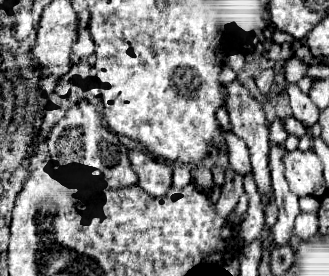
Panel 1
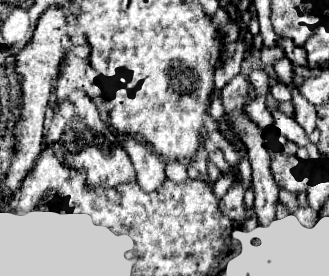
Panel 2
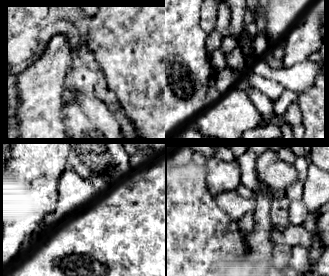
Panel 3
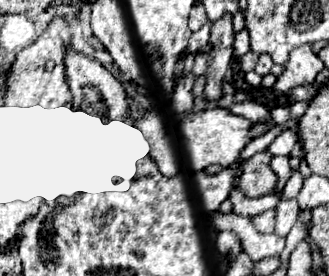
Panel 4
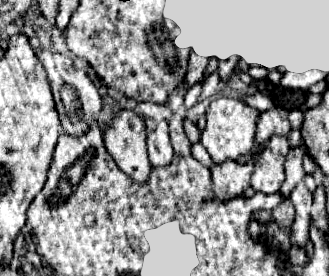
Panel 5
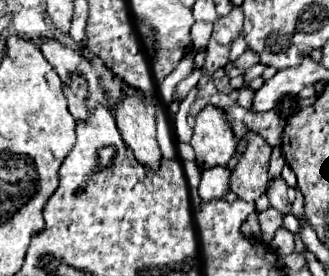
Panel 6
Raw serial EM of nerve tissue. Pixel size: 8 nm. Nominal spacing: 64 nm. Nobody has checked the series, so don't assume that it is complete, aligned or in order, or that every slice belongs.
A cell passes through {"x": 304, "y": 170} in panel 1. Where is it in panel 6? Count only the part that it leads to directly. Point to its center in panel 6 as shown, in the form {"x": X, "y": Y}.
{"x": 250, "y": 177}

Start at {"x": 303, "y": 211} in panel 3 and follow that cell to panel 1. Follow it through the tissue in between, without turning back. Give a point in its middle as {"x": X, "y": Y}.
{"x": 306, "y": 224}

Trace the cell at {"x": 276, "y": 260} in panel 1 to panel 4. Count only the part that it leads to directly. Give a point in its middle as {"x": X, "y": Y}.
{"x": 266, "y": 267}

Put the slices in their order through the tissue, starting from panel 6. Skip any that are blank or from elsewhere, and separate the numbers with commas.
6, 5, 4, 3, 2, 1

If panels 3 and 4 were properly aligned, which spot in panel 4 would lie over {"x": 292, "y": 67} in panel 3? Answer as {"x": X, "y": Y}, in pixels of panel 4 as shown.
{"x": 296, "y": 83}

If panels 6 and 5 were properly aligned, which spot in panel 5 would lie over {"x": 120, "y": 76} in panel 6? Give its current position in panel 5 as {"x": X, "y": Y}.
{"x": 106, "y": 79}

